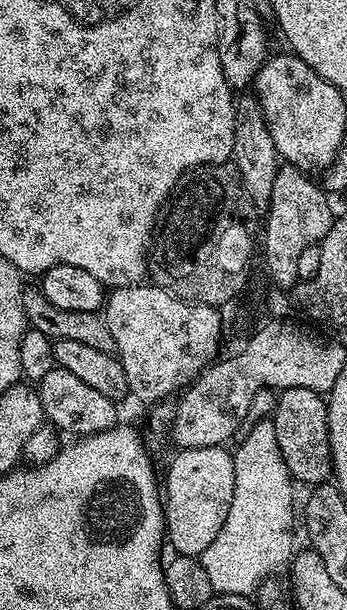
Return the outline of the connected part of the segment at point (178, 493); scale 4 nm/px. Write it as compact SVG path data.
M206 446L205 448L180 448L177 456L173 458L172 465L168 468L168 492L166 488L166 503L164 504L164 519L166 521L166 540L170 545L172 543L172 552L181 556L199 557L214 542L218 535L218 530L222 530L222 522L226 522L226 514L230 514L230 502L234 498L234 462L233 453L224 446Z

